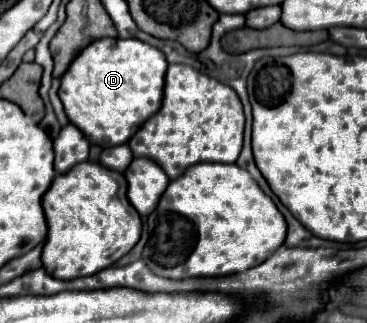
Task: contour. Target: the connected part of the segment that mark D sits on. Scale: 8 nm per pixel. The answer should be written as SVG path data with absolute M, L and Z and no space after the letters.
M103 38L91 42L61 76L59 98L71 124L75 124L91 144L101 148L119 146L141 128L141 124L161 108L167 60L163 52L141 42Z

